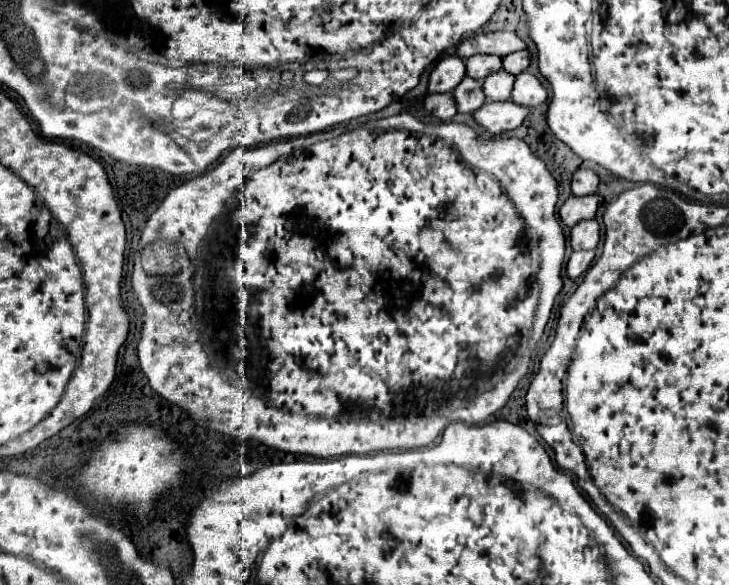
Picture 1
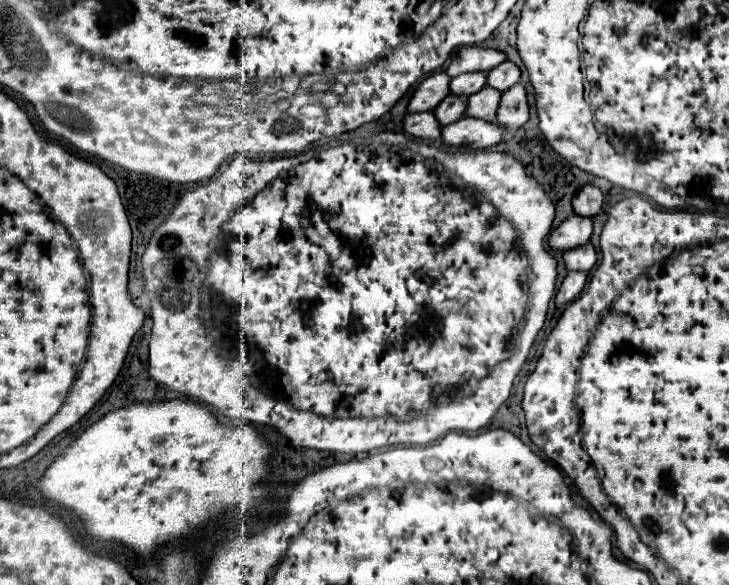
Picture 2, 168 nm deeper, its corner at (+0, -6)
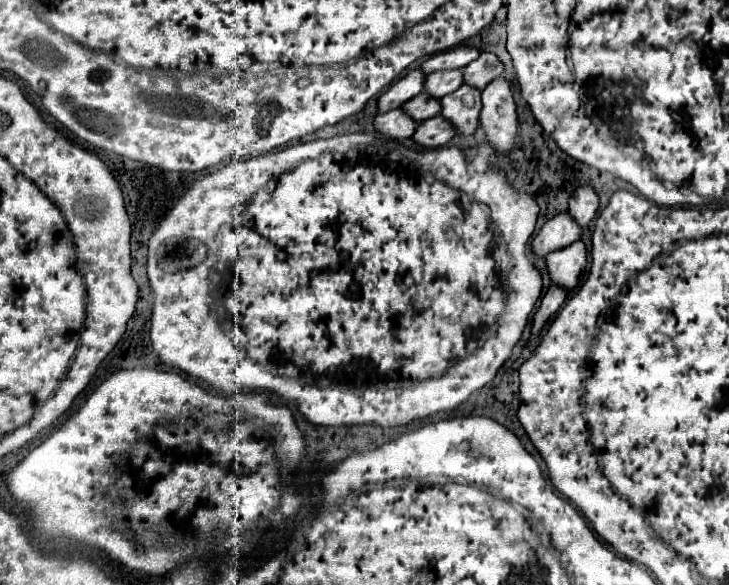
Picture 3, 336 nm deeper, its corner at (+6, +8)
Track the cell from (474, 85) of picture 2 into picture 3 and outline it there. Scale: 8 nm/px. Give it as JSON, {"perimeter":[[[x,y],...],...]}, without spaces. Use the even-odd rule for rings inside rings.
{"perimeter":[[[438,70],[438,72],[432,72],[426,76],[426,90],[428,90],[428,94],[432,94],[438,100],[442,96],[454,92],[462,84],[464,84],[462,70]]]}

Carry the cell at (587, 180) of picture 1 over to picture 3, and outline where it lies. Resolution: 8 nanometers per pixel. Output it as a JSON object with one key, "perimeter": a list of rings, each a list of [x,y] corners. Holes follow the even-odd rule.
{"perimeter":[[[580,186],[570,196],[570,214],[582,228],[588,226],[588,222],[594,218],[598,210],[598,196],[592,186]]]}

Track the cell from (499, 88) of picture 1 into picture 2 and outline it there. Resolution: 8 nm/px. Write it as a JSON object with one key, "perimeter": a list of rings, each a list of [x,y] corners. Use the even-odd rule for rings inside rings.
{"perimeter":[[[484,86],[480,92],[468,96],[464,116],[486,120],[486,122],[494,122],[496,120],[496,108],[500,104],[500,96],[502,96],[500,92]]]}

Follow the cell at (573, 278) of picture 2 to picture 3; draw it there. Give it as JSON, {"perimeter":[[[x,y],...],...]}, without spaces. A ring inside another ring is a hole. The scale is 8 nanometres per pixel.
{"perimeter":[[[552,284],[550,290],[546,292],[546,296],[542,298],[542,304],[538,308],[538,312],[534,314],[534,322],[532,322],[532,334],[538,334],[542,330],[542,326],[546,324],[546,320],[556,314],[560,310],[560,306],[566,300],[566,290],[562,286]]]}

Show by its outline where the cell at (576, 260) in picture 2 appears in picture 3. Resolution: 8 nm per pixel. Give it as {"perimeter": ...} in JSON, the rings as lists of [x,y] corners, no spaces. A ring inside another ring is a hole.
{"perimeter":[[[582,240],[546,254],[548,272],[554,284],[560,284],[566,290],[578,286],[578,278],[586,268],[586,246]]]}

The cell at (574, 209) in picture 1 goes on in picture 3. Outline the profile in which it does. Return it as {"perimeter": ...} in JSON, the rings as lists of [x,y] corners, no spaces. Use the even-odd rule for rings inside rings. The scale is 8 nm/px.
{"perimeter":[[[560,212],[556,216],[552,216],[542,230],[536,234],[536,238],[532,240],[532,248],[538,256],[544,256],[552,250],[564,248],[576,240],[580,240],[582,230],[578,228],[578,222],[566,212]]]}

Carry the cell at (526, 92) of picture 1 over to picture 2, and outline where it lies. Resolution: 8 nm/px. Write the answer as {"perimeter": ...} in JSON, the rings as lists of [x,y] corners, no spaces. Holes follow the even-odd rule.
{"perimeter":[[[514,84],[508,92],[502,94],[500,106],[496,112],[496,124],[512,132],[528,122],[528,98],[522,84]]]}

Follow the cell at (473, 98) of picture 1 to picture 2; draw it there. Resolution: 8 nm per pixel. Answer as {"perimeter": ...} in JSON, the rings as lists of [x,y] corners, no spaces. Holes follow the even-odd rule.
{"perimeter":[[[446,96],[438,108],[434,108],[434,116],[436,120],[440,122],[440,126],[446,126],[446,124],[452,124],[456,120],[460,120],[464,116],[464,108],[466,108],[466,102],[464,98],[458,98],[458,96]]]}

